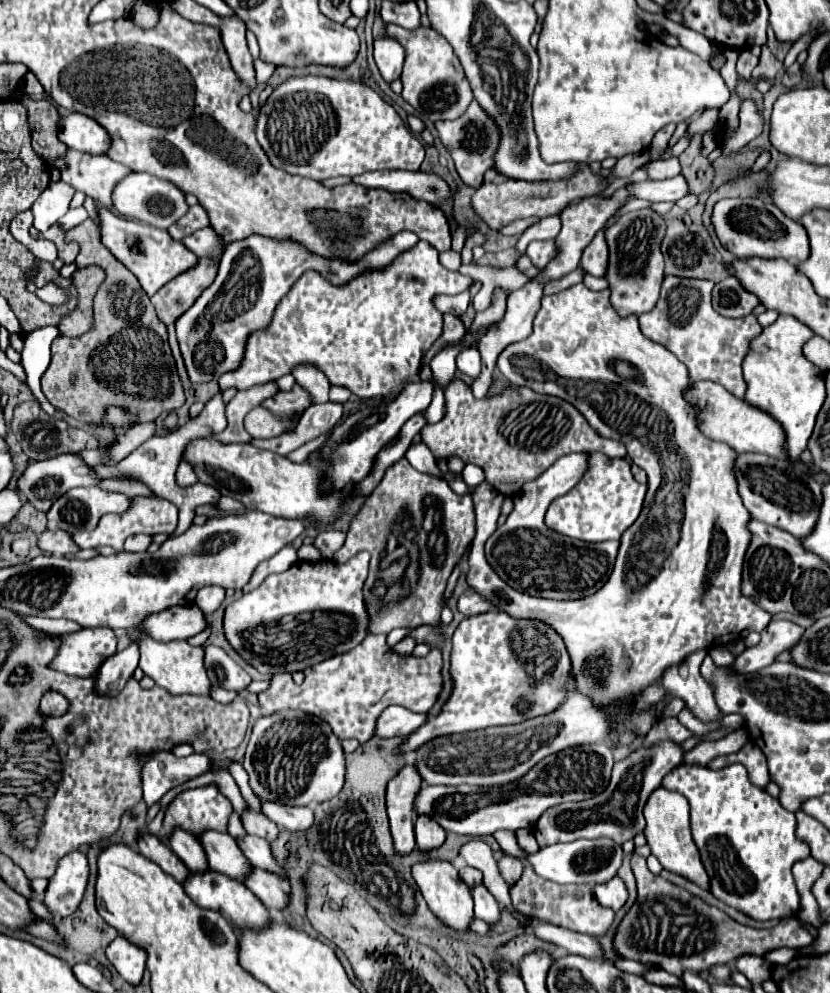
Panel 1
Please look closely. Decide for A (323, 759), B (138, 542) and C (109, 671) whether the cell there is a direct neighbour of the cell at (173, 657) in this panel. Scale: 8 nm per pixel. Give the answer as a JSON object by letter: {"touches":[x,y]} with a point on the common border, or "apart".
{"A":"apart","B":"apart","C":{"touches":[138,652]}}

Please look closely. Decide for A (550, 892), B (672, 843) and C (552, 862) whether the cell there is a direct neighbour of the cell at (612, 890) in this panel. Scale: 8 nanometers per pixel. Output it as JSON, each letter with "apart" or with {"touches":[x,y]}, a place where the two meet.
{"A":{"touches":[599,902]},"B":"apart","C":{"touches":[605,881]}}

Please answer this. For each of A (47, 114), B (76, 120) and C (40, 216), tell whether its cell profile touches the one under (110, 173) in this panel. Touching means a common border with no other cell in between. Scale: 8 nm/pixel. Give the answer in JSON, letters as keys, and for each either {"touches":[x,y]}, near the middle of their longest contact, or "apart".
{"A":{"touches":[61,158]},"B":{"touches":[87,153]},"C":{"touches":[68,184]}}

